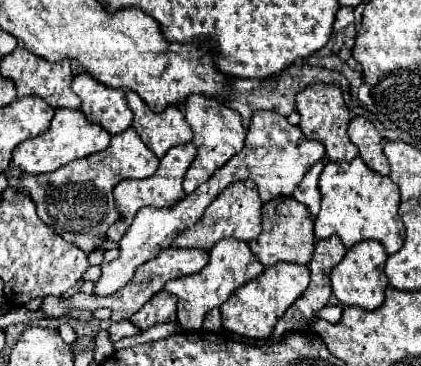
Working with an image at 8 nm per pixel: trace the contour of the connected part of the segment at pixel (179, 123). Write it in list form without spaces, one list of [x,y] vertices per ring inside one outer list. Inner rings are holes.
[[[128,91],[126,97],[134,113],[132,129],[158,159],[162,159],[168,149],[192,141],[192,129],[178,107],[166,107],[164,113],[154,113],[134,91]]]

